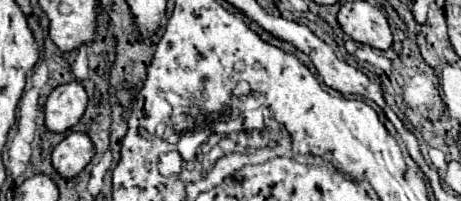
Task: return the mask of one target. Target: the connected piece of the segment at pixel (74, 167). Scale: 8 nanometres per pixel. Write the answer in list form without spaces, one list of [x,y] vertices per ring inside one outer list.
[[[72,132],[54,148],[52,164],[64,178],[72,178],[86,168],[92,156],[94,144],[90,136],[84,132]]]

